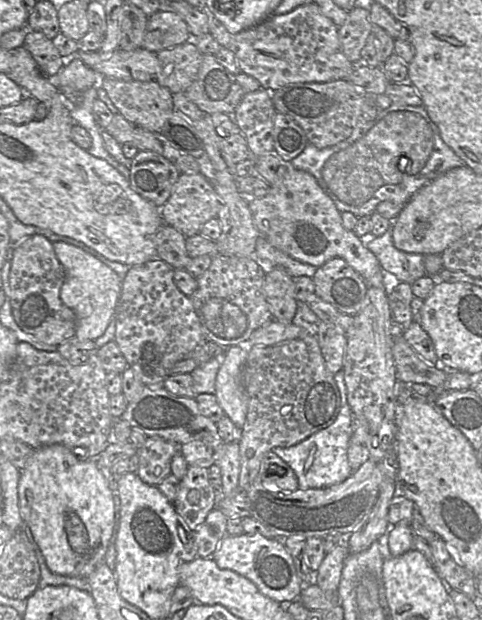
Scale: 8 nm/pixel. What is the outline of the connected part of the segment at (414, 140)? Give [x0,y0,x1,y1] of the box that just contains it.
[290,103,465,218]

